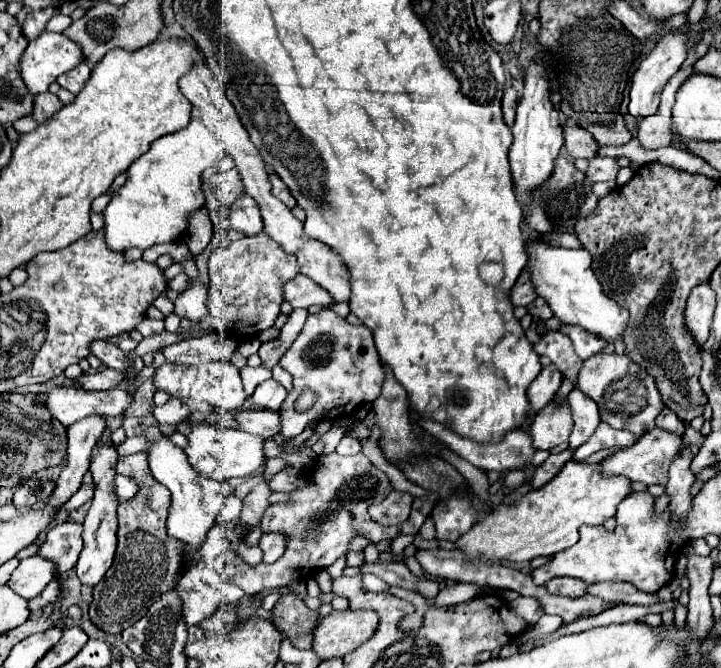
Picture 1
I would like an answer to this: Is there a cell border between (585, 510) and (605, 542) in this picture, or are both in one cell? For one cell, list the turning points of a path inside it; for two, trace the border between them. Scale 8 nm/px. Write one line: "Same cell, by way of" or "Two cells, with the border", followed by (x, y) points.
Two cells, with the border (552, 556), (560, 551), (564, 551), (564, 549), (569, 549), (579, 541), (580, 527), (584, 525), (603, 525)

